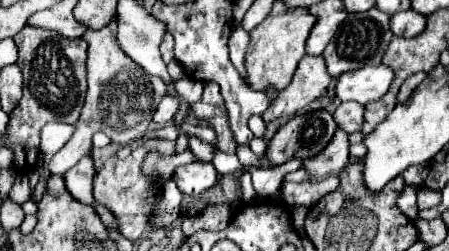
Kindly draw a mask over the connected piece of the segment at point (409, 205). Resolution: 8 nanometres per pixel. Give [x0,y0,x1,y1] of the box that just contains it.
[396,186,424,220]

